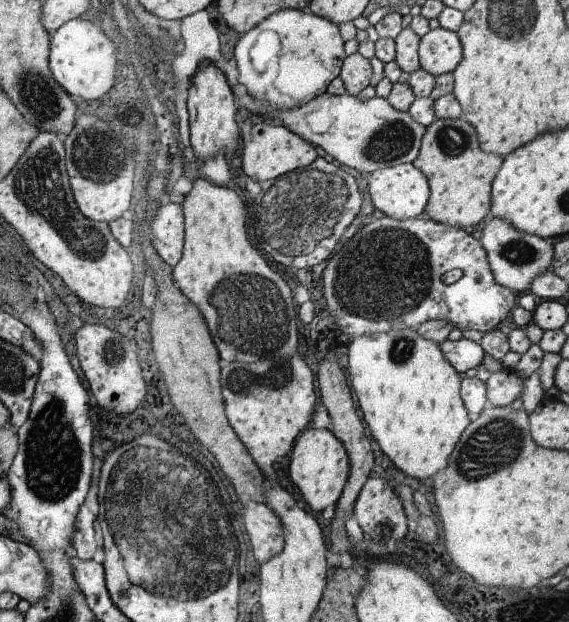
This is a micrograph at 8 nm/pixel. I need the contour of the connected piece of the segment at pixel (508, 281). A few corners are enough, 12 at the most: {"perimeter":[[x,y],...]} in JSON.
{"perimeter":[[486,220],[480,242],[497,282],[526,292],[551,269],[551,240]]}

